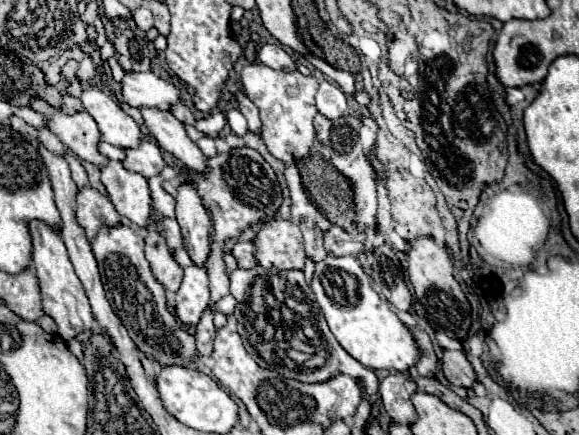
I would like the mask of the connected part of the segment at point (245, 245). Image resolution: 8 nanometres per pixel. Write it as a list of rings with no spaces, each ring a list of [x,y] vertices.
[[[238,241],[236,245],[234,245],[234,249],[232,249],[232,255],[236,257],[236,261],[238,261],[238,267],[242,267],[242,269],[252,269],[254,265],[258,265],[256,261],[254,261],[254,247],[252,247],[252,243],[250,241]]]

